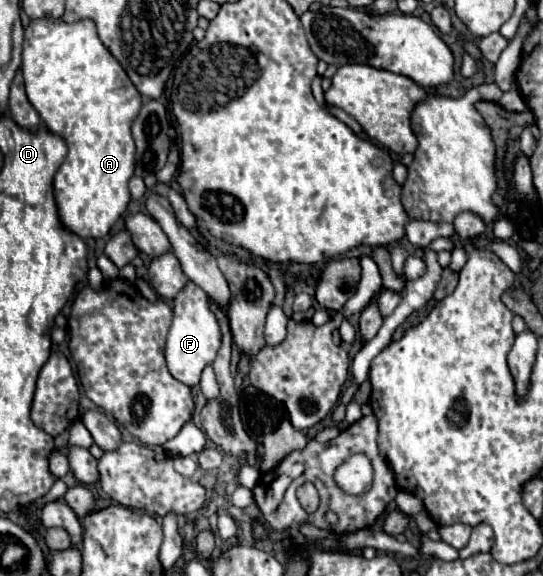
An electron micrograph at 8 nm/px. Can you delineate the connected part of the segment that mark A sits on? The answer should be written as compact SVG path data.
M53 17L31 19L25 29L21 69L27 97L41 115L41 121L49 131L61 135L69 147L63 165L55 173L55 199L63 225L83 239L107 235L111 225L127 213L127 203L131 199L127 187L135 161L131 125L141 109L141 93L135 89L111 51L99 41L95 23L91 19L81 19L77 23L65 23L63 19Z

